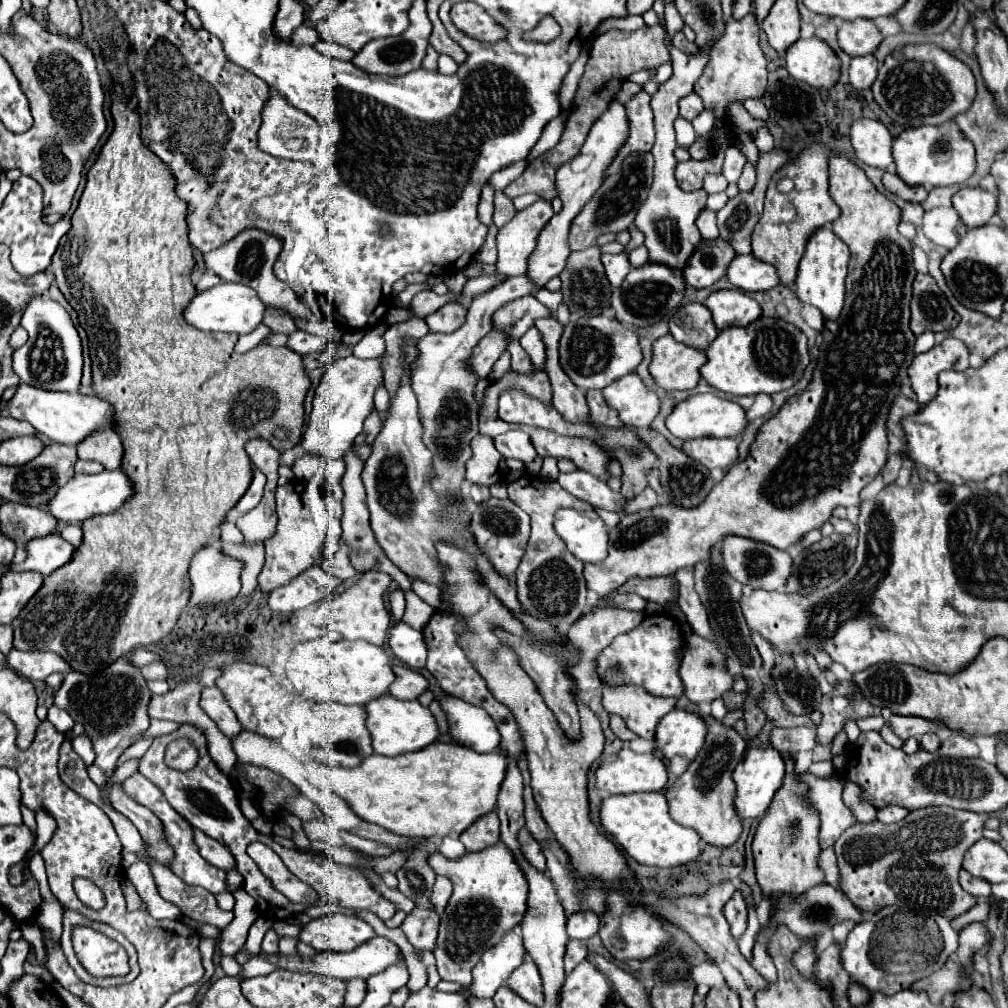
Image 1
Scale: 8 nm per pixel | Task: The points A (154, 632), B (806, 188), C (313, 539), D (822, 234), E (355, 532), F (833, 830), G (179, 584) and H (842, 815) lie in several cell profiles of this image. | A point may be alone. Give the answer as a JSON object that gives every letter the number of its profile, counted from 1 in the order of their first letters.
{"A":1,"B":2,"C":3,"D":4,"E":5,"F":6,"G":1,"H":6}

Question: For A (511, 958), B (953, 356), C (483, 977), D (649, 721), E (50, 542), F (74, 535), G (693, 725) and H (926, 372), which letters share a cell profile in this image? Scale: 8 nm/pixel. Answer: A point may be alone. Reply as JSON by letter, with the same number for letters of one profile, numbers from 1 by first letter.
{"A":1,"B":2,"C":1,"D":3,"E":4,"F":5,"G":6,"H":2}

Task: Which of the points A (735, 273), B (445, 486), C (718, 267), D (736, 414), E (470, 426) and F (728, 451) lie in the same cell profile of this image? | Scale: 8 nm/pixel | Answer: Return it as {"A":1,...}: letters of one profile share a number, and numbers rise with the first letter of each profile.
{"A":1,"B":2,"C":3,"D":4,"E":2,"F":5}

